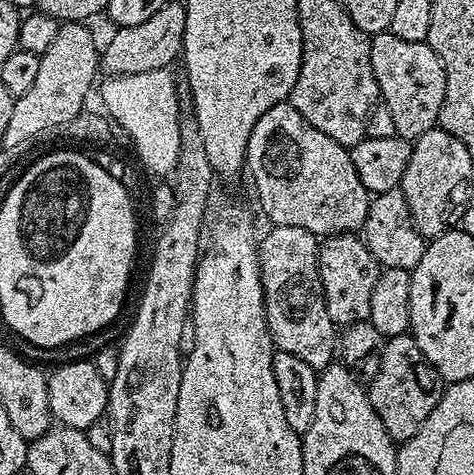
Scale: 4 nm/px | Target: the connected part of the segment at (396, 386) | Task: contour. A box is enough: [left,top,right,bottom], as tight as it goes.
[367,333,443,442]

